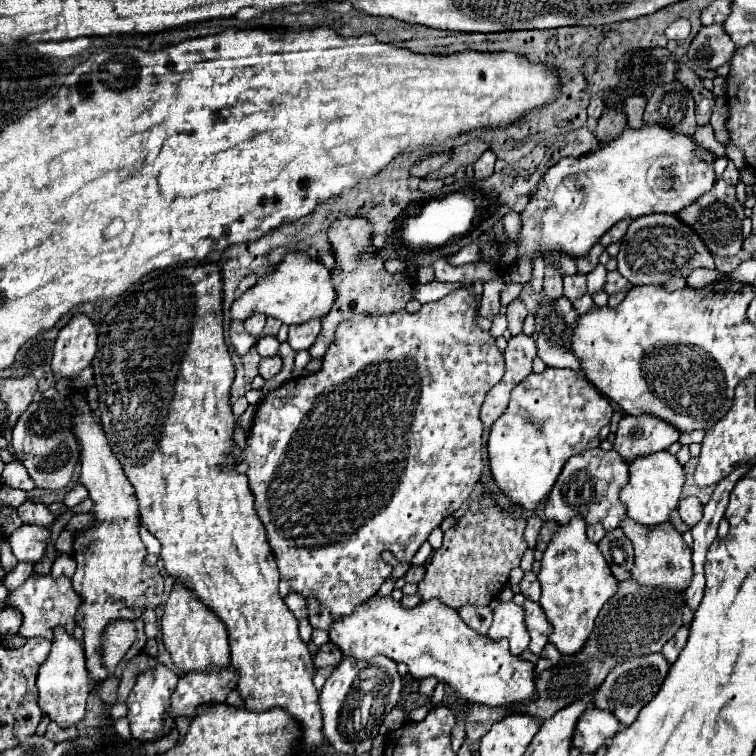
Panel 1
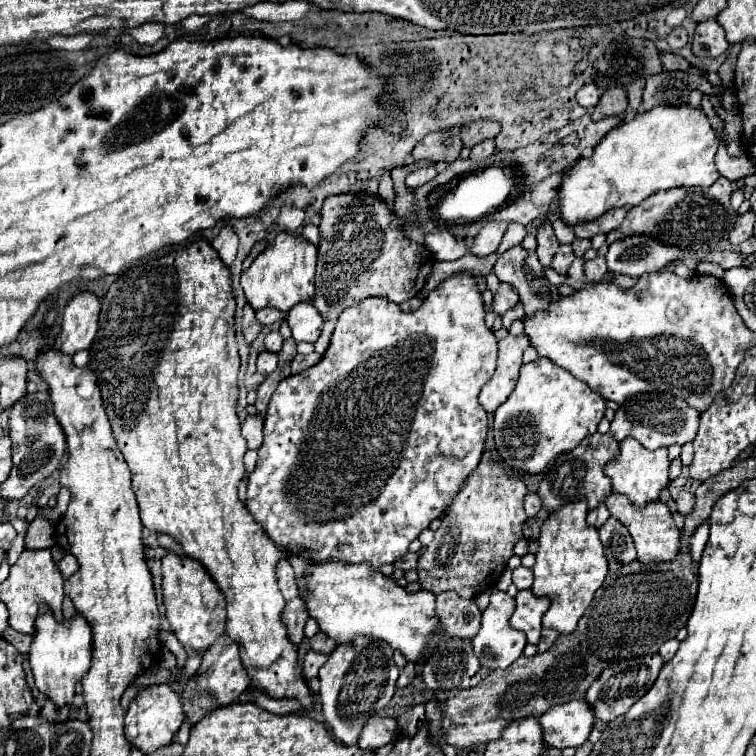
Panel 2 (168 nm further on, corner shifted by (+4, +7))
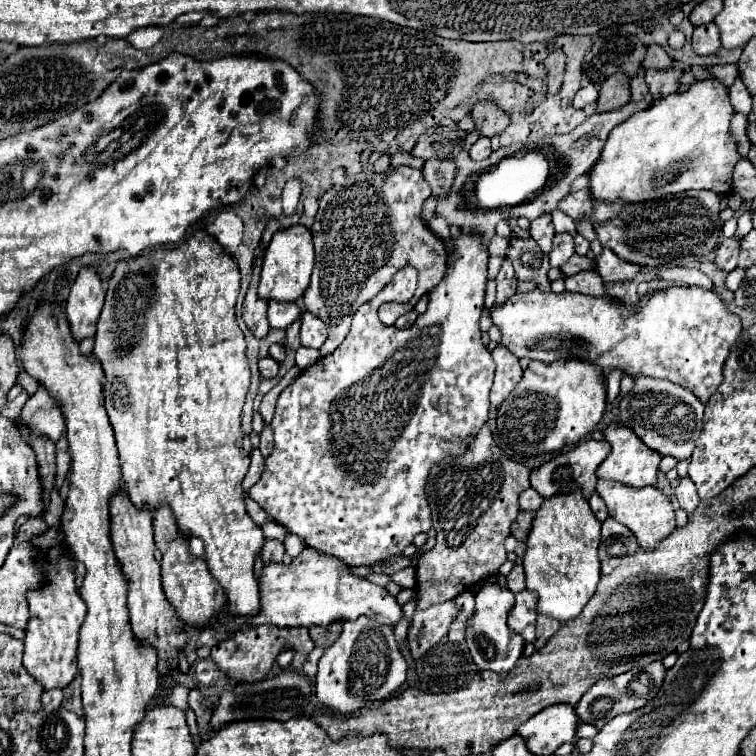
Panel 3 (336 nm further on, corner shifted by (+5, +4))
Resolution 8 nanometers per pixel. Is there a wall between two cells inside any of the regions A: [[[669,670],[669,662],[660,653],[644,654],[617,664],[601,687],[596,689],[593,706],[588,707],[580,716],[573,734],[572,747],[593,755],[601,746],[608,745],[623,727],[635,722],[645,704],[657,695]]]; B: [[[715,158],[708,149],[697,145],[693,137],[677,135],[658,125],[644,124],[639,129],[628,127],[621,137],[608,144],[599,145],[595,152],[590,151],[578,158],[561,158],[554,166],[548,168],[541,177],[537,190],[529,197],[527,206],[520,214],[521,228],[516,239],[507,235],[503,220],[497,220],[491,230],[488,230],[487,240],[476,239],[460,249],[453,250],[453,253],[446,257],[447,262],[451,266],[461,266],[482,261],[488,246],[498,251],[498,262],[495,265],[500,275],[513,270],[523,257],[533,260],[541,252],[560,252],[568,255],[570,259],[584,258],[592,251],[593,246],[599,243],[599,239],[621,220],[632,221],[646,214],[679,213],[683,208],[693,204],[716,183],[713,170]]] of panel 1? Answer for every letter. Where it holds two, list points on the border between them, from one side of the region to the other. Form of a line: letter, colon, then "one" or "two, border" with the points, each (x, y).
A: two, border (593, 706), (609, 710), (623, 726)
B: one

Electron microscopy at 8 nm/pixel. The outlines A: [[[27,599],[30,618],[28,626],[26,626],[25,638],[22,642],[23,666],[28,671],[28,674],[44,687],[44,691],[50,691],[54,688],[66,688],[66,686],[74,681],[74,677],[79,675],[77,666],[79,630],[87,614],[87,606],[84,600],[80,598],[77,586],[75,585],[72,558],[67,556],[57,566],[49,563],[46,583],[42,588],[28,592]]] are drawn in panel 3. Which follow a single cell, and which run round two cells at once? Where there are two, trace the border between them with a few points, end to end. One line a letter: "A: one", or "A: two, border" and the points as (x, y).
A: one

